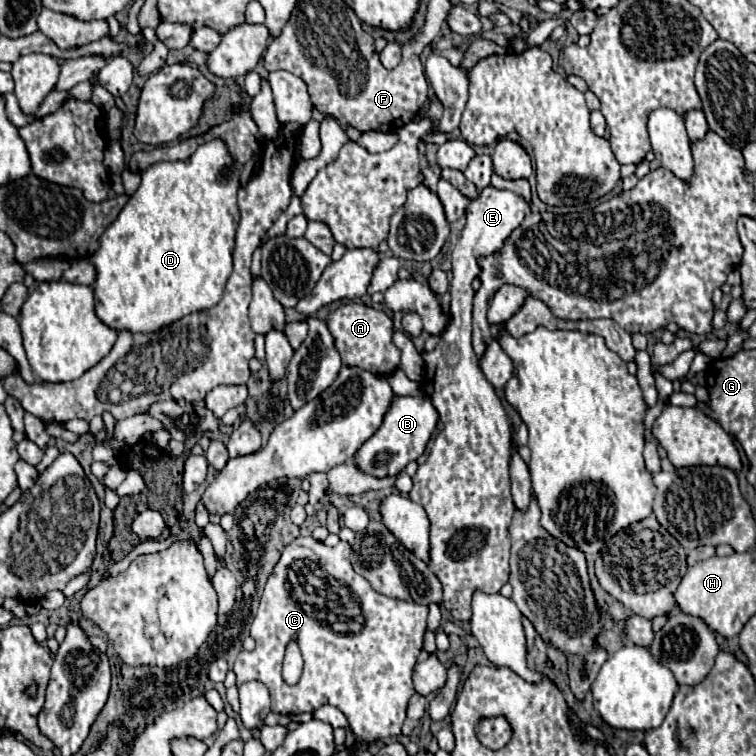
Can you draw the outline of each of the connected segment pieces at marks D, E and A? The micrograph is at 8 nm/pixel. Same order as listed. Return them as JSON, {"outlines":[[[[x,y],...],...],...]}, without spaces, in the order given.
{"outlines":[[[[211,139],[199,145],[185,161],[159,161],[141,171],[141,185],[119,217],[105,229],[99,239],[97,253],[91,261],[97,269],[95,281],[95,311],[97,317],[121,331],[151,333],[183,315],[209,309],[219,303],[227,277],[233,271],[233,243],[239,219],[237,191],[241,165],[235,161],[223,139]]],[[[493,185],[485,187],[477,199],[473,199],[467,207],[467,223],[465,229],[453,249],[453,279],[451,279],[451,309],[449,323],[441,333],[439,343],[433,351],[421,351],[425,361],[425,375],[419,383],[421,391],[429,395],[433,407],[439,413],[439,421],[443,423],[443,431],[435,437],[433,449],[425,465],[419,465],[419,471],[413,475],[413,489],[409,499],[419,503],[431,521],[431,571],[443,585],[443,603],[451,615],[463,623],[471,619],[471,597],[475,591],[499,593],[501,587],[509,581],[509,523],[515,513],[515,505],[509,491],[509,463],[513,457],[513,427],[511,421],[497,397],[493,385],[485,379],[479,369],[479,359],[471,345],[471,311],[473,311],[473,295],[471,281],[479,275],[477,259],[483,255],[491,255],[501,249],[503,241],[509,233],[521,225],[525,211],[525,199],[521,199],[513,191],[495,189]]],[[[349,301],[327,317],[327,325],[331,335],[335,337],[337,351],[341,353],[341,359],[345,365],[359,365],[381,377],[387,377],[399,367],[401,351],[393,343],[395,327],[393,327],[393,321],[383,311],[377,311],[363,303]]]]}

